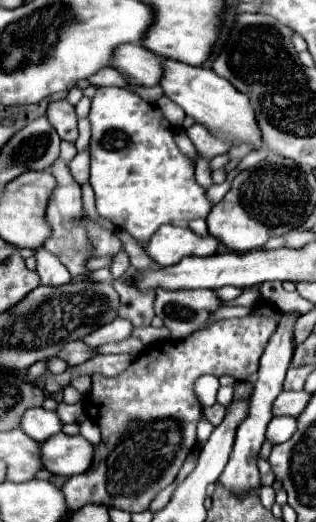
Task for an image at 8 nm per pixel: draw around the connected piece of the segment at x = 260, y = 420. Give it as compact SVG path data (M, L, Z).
M285 316L279 324L277 324L277 332L271 336L263 356L261 356L261 366L259 366L259 380L253 386L253 394L249 398L249 412L245 416L245 420L239 424L237 428L237 436L235 436L235 446L233 452L229 456L229 462L219 478L221 484L225 484L225 488L233 490L235 494L243 494L251 488L259 488L261 480L259 480L259 468L257 468L257 454L261 450L261 444L265 440L265 428L269 424L269 420L273 418L271 414L271 404L273 400L279 396L279 392L283 390L283 380L285 380L285 372L291 366L291 358L293 358L293 326L295 326L295 316Z

